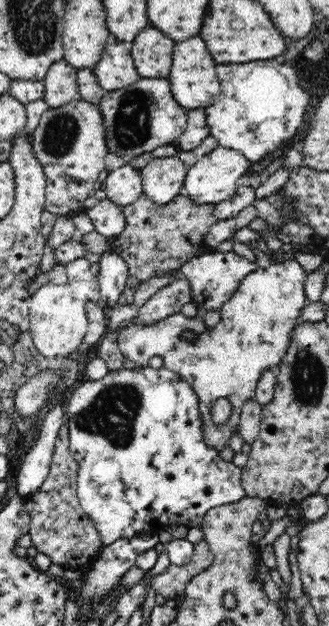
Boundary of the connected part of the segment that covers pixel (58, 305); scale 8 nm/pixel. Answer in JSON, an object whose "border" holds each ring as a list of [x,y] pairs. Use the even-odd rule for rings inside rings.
{"border":[[[46,283],[31,295],[30,329],[31,337],[36,350],[46,358],[60,362],[67,359],[72,353],[77,352],[88,332],[88,319],[85,310],[86,304],[77,301],[70,290],[68,283]]]}

